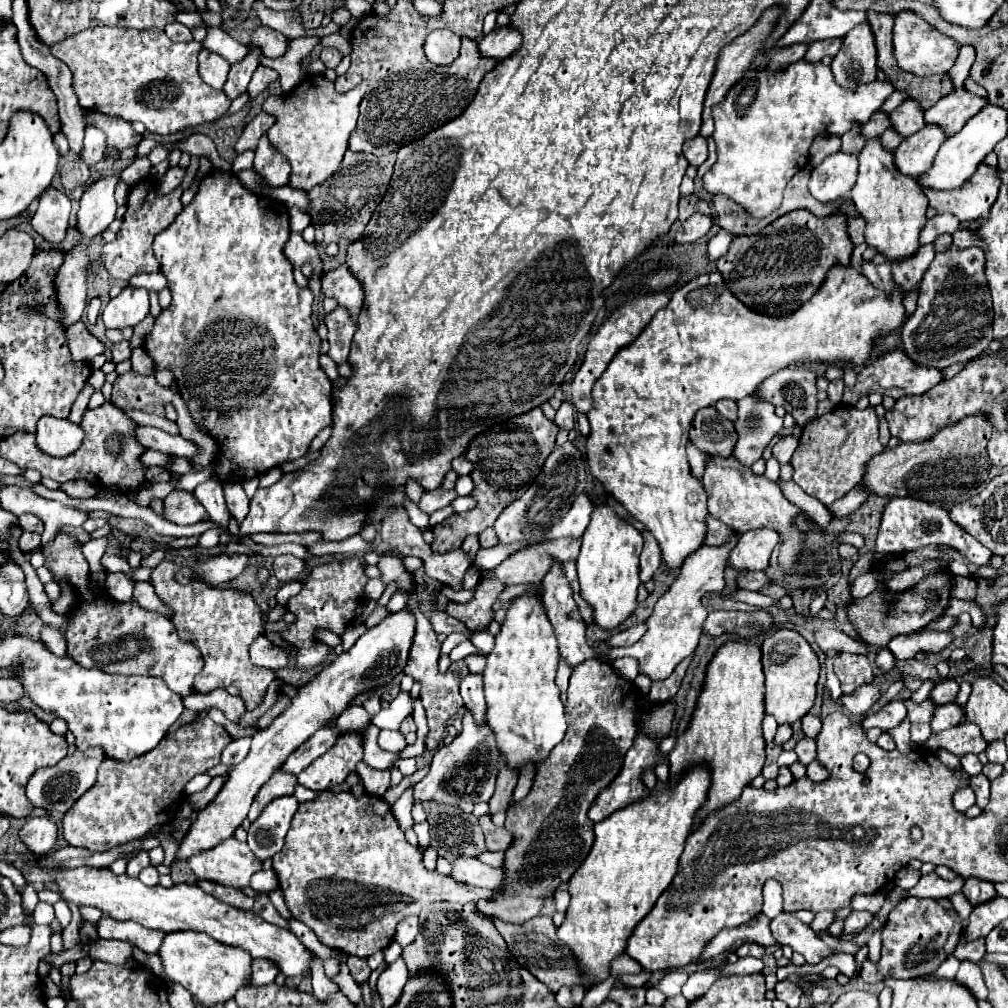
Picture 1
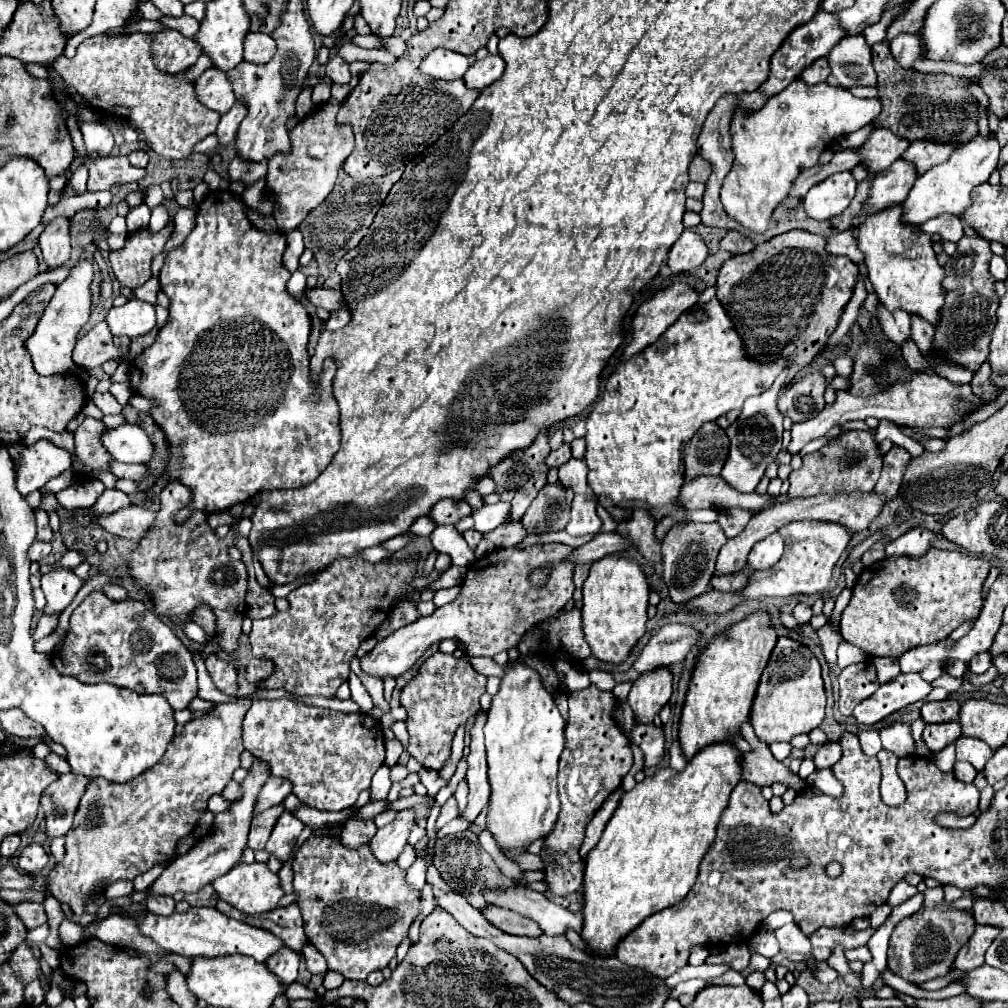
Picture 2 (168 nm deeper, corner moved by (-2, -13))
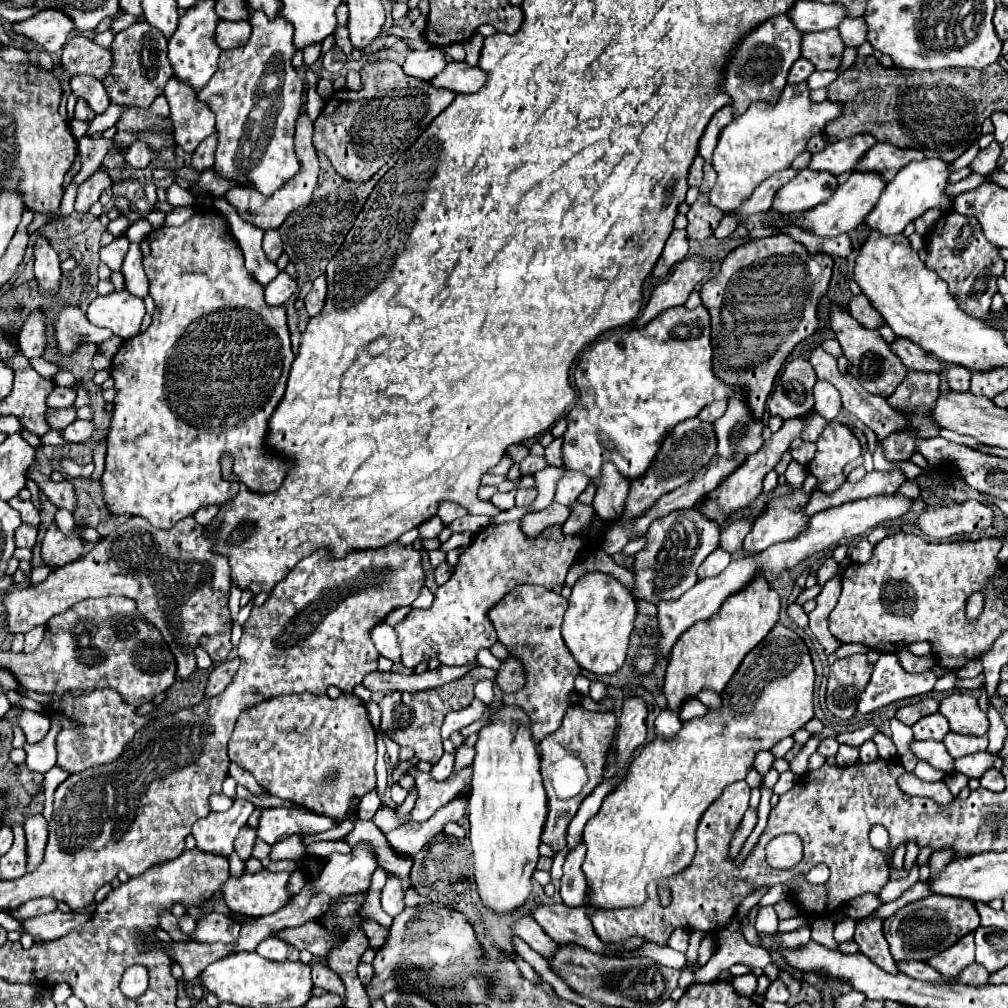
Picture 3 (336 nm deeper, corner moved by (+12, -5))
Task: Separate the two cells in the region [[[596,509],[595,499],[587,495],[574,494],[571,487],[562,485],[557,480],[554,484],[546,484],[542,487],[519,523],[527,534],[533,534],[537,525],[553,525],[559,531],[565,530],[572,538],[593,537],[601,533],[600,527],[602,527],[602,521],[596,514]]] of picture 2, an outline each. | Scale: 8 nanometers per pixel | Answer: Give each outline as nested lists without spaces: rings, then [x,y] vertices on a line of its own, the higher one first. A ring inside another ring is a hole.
[[[558,480],[554,484],[546,484],[519,523],[527,534],[533,534],[537,525],[553,525],[559,531],[565,530],[574,496],[574,490]]]
[[[575,494],[571,505],[569,522],[565,531],[572,538],[585,538],[587,536],[599,535],[602,521],[596,514],[595,499],[587,495]]]

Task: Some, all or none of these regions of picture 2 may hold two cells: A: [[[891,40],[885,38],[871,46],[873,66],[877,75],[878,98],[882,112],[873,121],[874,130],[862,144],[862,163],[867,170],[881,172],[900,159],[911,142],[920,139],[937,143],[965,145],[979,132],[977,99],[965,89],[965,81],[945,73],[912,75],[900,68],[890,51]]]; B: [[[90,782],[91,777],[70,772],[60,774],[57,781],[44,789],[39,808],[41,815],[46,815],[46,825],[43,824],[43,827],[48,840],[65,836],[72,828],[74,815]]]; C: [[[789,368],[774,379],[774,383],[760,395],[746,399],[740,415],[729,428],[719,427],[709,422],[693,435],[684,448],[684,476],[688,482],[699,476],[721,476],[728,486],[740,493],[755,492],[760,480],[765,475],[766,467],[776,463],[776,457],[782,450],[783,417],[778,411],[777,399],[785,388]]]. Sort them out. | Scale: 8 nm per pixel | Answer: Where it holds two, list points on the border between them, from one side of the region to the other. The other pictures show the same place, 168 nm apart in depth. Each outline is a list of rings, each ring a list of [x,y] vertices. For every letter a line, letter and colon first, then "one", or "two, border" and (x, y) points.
A: two, border (877, 128), (880, 126), (886, 127), (895, 134), (908, 138), (911, 141)
B: one
C: two, border (725, 428), (729, 444), (725, 462), (719, 473), (720, 475)

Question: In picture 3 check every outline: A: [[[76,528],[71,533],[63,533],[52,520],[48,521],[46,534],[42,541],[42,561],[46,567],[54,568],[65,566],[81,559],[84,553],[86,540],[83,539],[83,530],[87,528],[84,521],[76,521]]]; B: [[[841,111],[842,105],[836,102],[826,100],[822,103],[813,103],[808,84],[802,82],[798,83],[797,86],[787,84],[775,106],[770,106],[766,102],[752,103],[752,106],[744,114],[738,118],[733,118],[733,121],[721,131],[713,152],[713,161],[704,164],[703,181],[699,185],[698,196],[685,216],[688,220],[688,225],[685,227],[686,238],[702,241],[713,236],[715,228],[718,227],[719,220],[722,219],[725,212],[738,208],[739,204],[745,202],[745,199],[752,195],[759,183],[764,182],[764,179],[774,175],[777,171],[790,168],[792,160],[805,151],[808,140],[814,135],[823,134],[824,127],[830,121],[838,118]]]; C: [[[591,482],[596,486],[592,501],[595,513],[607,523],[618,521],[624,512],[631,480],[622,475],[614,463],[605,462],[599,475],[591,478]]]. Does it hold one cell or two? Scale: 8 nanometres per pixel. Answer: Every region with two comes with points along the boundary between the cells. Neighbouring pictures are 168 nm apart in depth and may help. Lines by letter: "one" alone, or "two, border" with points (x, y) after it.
A: one
B: two, border (711, 163), (715, 170), (716, 178), (708, 193), (708, 199), (711, 204), (724, 212)
C: one

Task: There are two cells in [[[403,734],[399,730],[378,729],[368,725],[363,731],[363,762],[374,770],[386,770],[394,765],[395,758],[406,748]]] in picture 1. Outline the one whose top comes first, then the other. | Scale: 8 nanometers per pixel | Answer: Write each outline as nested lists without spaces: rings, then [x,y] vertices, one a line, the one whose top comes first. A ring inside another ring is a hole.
[[[368,725],[363,731],[363,762],[374,770],[386,770],[389,766],[394,765],[395,758],[399,754],[383,751],[377,744],[377,738],[380,729],[376,726]]]
[[[380,729],[377,744],[385,752],[399,754],[407,745],[404,738],[399,730]]]

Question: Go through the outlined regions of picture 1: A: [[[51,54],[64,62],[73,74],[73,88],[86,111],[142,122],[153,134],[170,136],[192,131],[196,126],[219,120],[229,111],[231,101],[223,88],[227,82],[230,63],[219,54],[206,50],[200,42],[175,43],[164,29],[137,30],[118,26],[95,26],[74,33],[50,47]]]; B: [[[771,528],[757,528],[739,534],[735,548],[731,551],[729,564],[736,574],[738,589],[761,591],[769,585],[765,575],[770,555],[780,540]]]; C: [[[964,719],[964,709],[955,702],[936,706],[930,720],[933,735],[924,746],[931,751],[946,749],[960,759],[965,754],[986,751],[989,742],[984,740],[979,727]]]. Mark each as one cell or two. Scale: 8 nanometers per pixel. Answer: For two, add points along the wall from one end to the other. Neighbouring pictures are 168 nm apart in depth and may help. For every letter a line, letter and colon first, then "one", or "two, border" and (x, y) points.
A: two, border (203, 47), (197, 56), (199, 77), (206, 84), (222, 90)
B: two, border (764, 571), (751, 570), (737, 573)
C: two, border (963, 721), (948, 728), (933, 734)

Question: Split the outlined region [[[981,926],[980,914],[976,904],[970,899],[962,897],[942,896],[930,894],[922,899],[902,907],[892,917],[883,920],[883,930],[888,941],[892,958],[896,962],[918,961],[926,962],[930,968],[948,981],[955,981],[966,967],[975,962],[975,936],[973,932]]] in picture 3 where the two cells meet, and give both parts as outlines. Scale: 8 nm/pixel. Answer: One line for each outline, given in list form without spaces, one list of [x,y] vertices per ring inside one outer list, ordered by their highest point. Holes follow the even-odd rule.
[[[930,894],[902,907],[892,917],[883,920],[883,930],[892,958],[896,962],[925,962],[941,951],[953,947],[961,937],[981,926],[976,904],[962,897]]]
[[[973,933],[964,935],[953,947],[925,962],[946,980],[955,981],[966,967],[975,962],[975,936]]]

